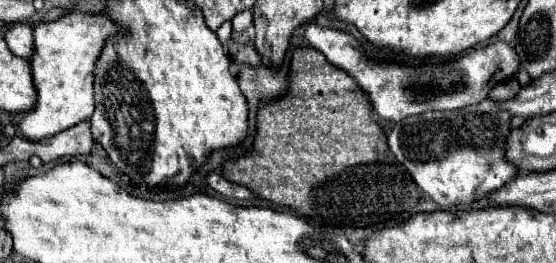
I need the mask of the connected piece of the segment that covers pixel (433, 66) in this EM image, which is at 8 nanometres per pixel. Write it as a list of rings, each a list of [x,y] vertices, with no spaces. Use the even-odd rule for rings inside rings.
[[[306,24],[304,36],[312,48],[320,50],[326,56],[330,64],[346,70],[360,82],[360,86],[372,100],[374,112],[380,118],[394,122],[427,110],[456,110],[477,104],[487,97],[493,86],[508,82],[518,70],[518,54],[506,42],[494,42],[462,56],[432,56],[430,62],[422,62],[416,68],[396,62],[378,62],[364,56],[360,50],[360,42],[342,30]]]

